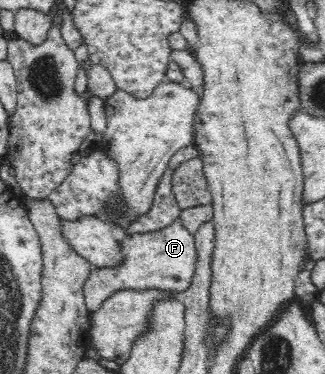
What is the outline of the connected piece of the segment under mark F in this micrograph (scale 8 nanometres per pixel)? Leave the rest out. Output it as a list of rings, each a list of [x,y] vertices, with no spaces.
[[[182,218],[155,232],[127,234],[119,241],[119,248],[122,252],[119,264],[92,267],[88,272],[82,292],[90,313],[96,311],[108,296],[121,289],[134,291],[159,289],[177,294],[190,285],[190,280],[195,275],[197,260],[195,238],[184,226]]]

